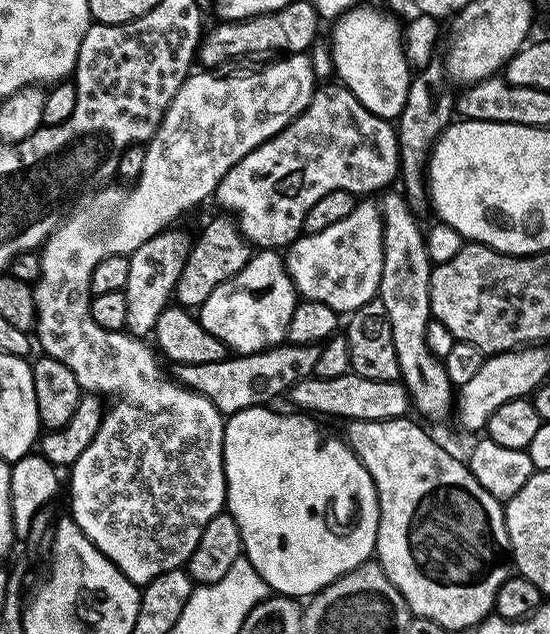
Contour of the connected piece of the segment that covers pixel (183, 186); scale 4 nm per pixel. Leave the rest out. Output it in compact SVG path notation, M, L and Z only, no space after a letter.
M310 54L289 55L276 59L279 59L276 63L271 63L264 71L255 71L252 75L219 75L223 73L212 73L207 69L199 69L188 75L187 80L181 85L181 89L177 89L169 109L163 114L161 125L155 130L155 136L147 140L145 144L147 148L145 165L141 165L139 176L130 185L119 185L123 187L107 185L96 190L94 192L96 195L80 211L72 210L64 218L57 230L47 238L39 255L41 273L39 274L39 280L33 285L36 307L33 335L37 340L38 350L40 347L43 350L40 352L46 358L61 361L61 365L68 367L73 373L73 377L77 377L80 388L84 392L98 393L103 397L119 395L119 404L112 411L110 408L104 414L99 431L93 437L89 449L85 449L85 453L81 453L81 457L77 457L77 461L70 464L71 511L69 511L69 515L83 530L85 537L89 537L89 541L93 541L95 548L101 553L105 553L105 557L109 557L112 567L116 567L119 574L124 575L128 583L146 585L149 581L153 581L153 577L161 577L161 573L180 570L190 559L193 549L197 549L197 541L201 541L201 533L205 533L205 525L209 525L209 521L213 521L213 517L217 517L224 510L227 502L227 478L225 477L225 465L223 464L223 425L225 416L215 408L213 401L209 401L201 393L191 391L174 378L168 377L166 379L163 376L162 369L159 368L160 360L157 358L156 352L150 346L147 348L143 344L146 342L142 338L123 331L101 329L97 325L97 321L93 321L93 313L91 312L91 274L93 269L97 269L99 262L105 261L105 257L113 257L114 255L130 257L146 239L152 239L160 231L170 228L174 224L171 222L178 215L183 214L190 207L197 206L198 203L205 202L206 199L210 200L214 196L221 177L225 177L225 173L229 173L229 169L233 169L233 165L237 165L237 161L241 161L241 157L245 157L253 149L257 149L257 145L261 145L266 139L271 139L277 133L281 133L281 129L288 127L292 119L296 119L299 112L306 109L313 97L313 93L317 90L317 80L311 64Z

